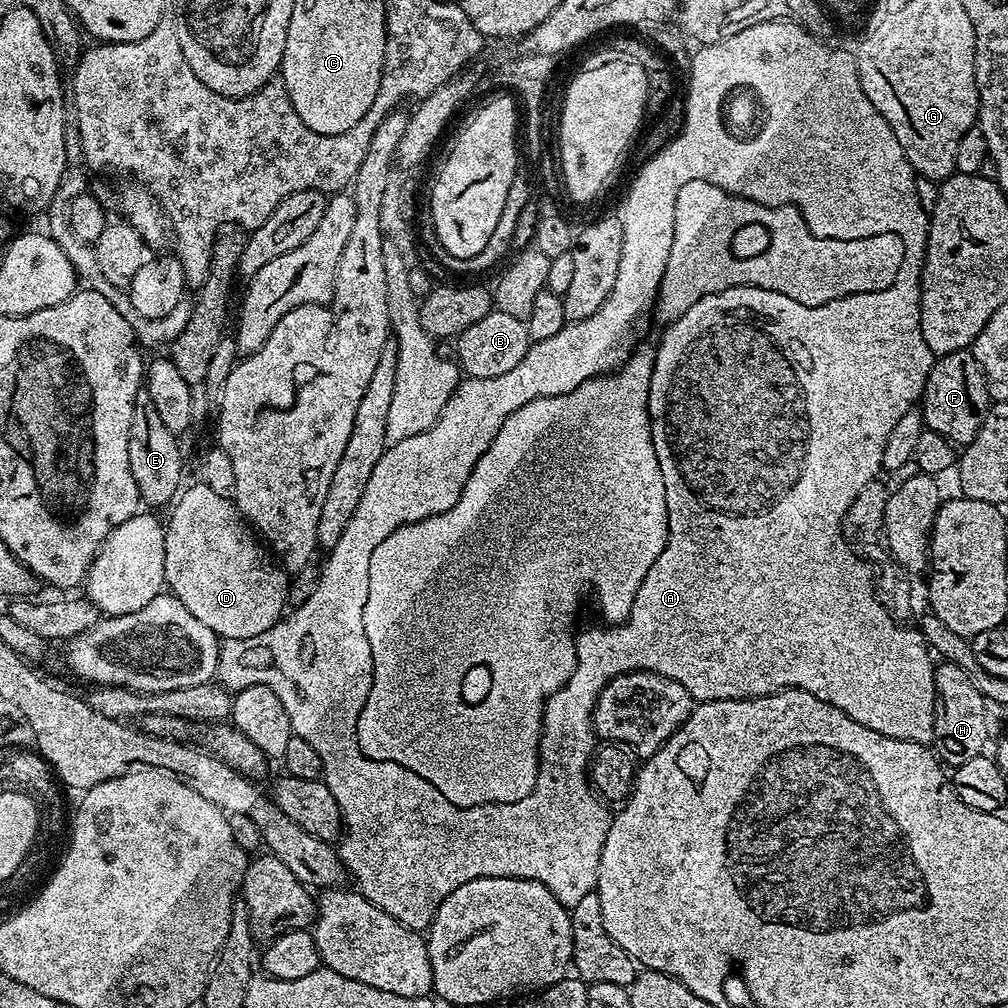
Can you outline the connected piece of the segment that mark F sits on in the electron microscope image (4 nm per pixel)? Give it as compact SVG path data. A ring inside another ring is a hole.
M971 351L948 353L933 363L922 397L924 426L927 431L936 432L955 446L969 444L974 442L978 430L982 430L982 422L989 407L986 378L982 374L982 366L978 366Z

